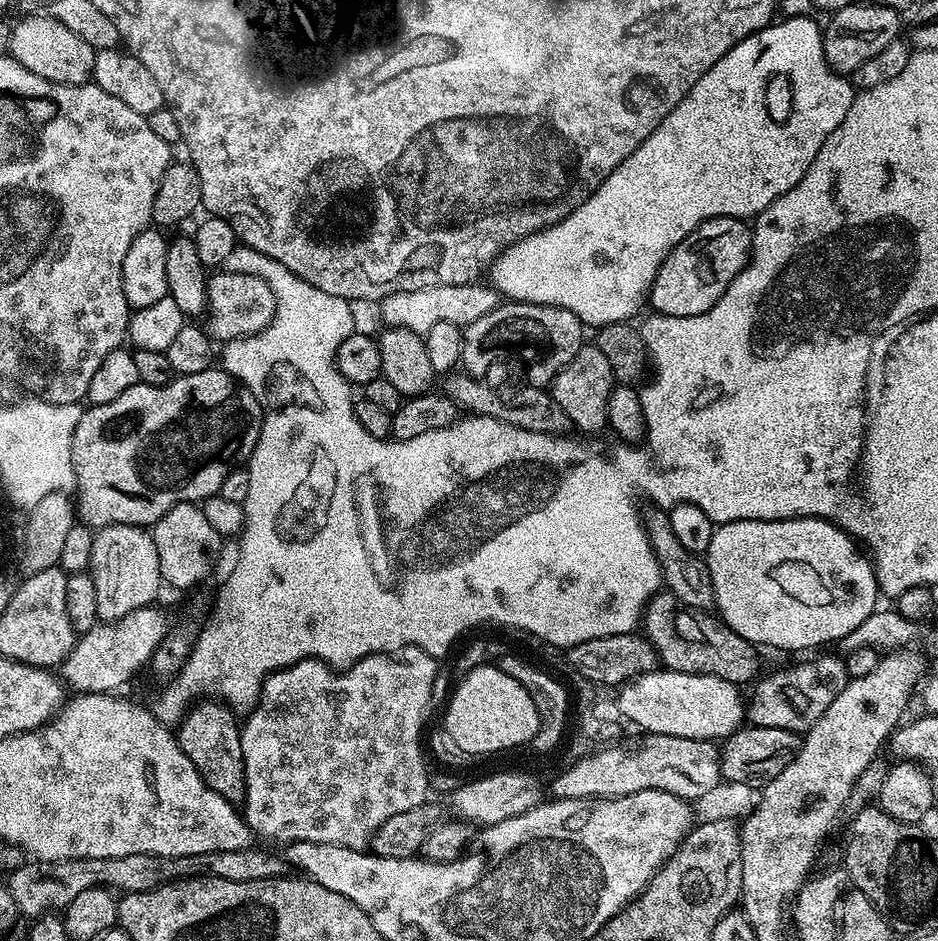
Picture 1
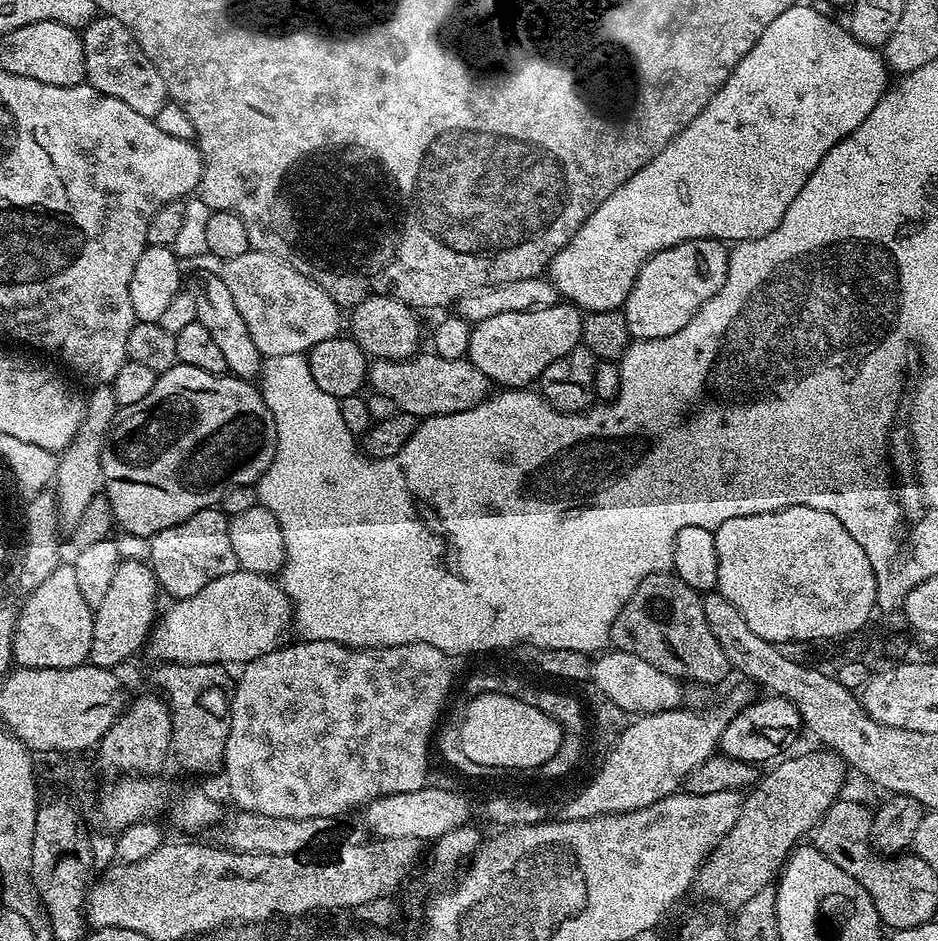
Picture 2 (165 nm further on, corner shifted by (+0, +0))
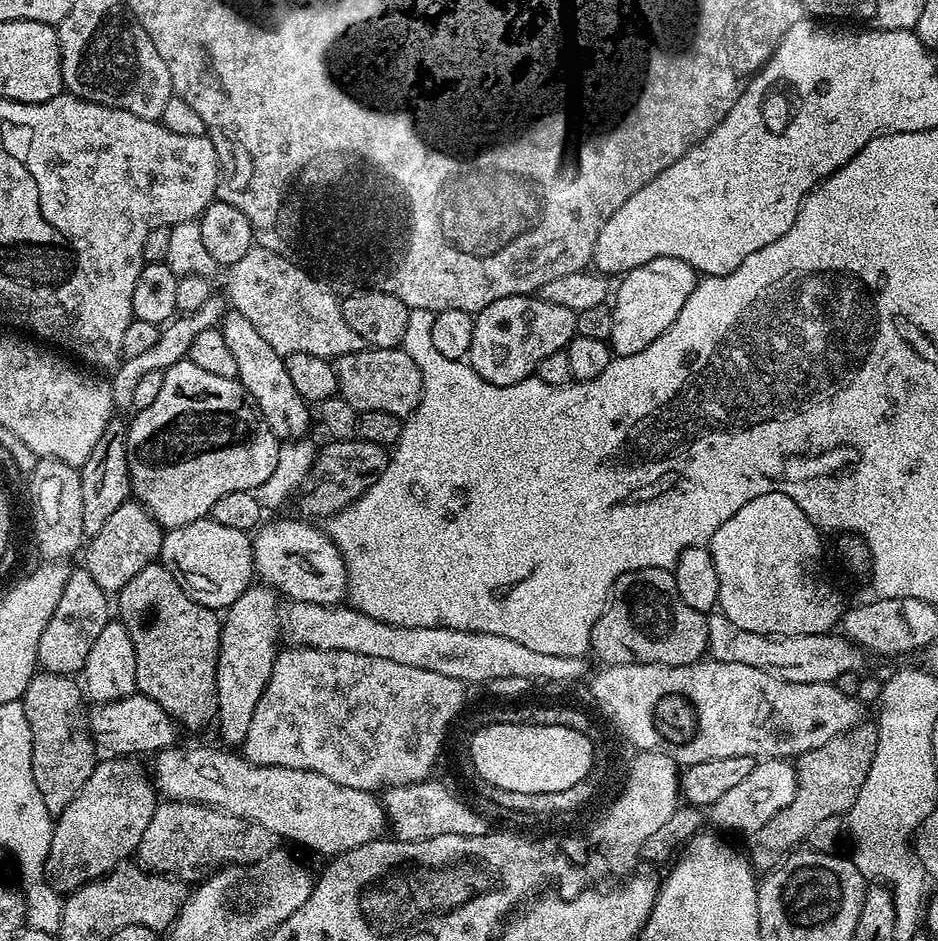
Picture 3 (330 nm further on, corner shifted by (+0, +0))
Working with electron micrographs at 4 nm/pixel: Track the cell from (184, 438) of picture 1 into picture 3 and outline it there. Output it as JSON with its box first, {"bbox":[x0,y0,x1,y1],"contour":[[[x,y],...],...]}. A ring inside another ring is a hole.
{"bbox":[126,358,281,530],"contour":[[[187,358],[179,360],[174,366],[164,369],[163,374],[162,391],[158,393],[158,398],[154,398],[154,402],[150,402],[150,406],[139,409],[135,413],[136,417],[130,420],[128,424],[126,462],[130,470],[132,496],[160,523],[161,529],[167,530],[178,526],[186,526],[195,520],[205,519],[211,513],[214,502],[218,502],[218,498],[222,498],[226,494],[231,494],[233,490],[250,492],[258,486],[262,486],[262,482],[266,482],[270,478],[270,474],[274,474],[274,466],[278,466],[278,450],[281,441],[277,440],[268,423],[260,417],[256,403],[250,398],[250,394],[243,388],[239,380],[218,378],[218,374],[210,374],[208,371],[200,369],[199,366],[194,366],[194,362],[190,362]]]}

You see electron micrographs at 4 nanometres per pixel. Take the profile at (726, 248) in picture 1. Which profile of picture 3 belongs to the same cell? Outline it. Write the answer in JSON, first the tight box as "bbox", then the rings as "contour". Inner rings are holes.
{"bbox":[610,258,698,356],"contour":[[[654,258],[634,270],[623,273],[621,280],[624,281],[621,282],[620,289],[617,292],[615,289],[614,292],[616,304],[611,305],[614,326],[610,347],[616,356],[629,356],[646,350],[646,346],[650,346],[650,342],[654,342],[654,338],[661,336],[674,323],[682,306],[686,306],[686,298],[690,298],[690,294],[697,286],[698,274],[690,265],[682,262],[682,258]]]}

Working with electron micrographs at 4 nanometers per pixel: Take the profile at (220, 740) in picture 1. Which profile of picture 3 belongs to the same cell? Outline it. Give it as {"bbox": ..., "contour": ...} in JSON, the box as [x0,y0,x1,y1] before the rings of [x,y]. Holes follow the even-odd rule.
{"bbox":[114,562,221,728],"contour":[[[153,562],[146,565],[142,570],[138,570],[138,574],[134,574],[134,578],[130,578],[130,582],[126,582],[126,586],[122,586],[118,593],[118,599],[115,601],[114,608],[118,613],[120,623],[126,626],[126,630],[130,634],[130,642],[134,642],[134,658],[136,659],[136,686],[139,695],[149,696],[154,702],[158,702],[158,706],[162,706],[162,710],[166,710],[166,714],[170,714],[177,725],[188,728],[204,728],[209,723],[213,723],[216,714],[216,667],[218,666],[218,650],[220,649],[220,626],[221,617],[217,615],[213,609],[202,606],[198,602],[194,602],[194,598],[190,598],[190,594],[186,594],[186,590],[182,590],[182,586],[178,586],[178,582],[174,582],[174,574],[170,574],[170,570],[166,570],[164,565],[159,562]]]}

